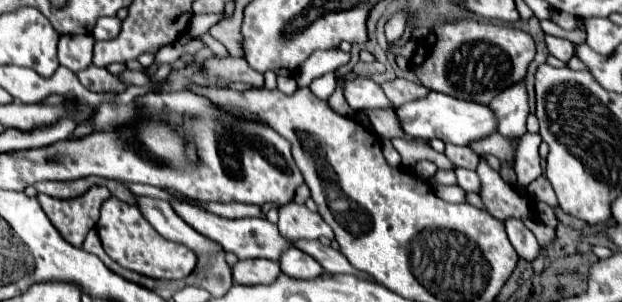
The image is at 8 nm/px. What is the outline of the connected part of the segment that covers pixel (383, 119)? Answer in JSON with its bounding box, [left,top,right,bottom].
[366,109,410,139]

